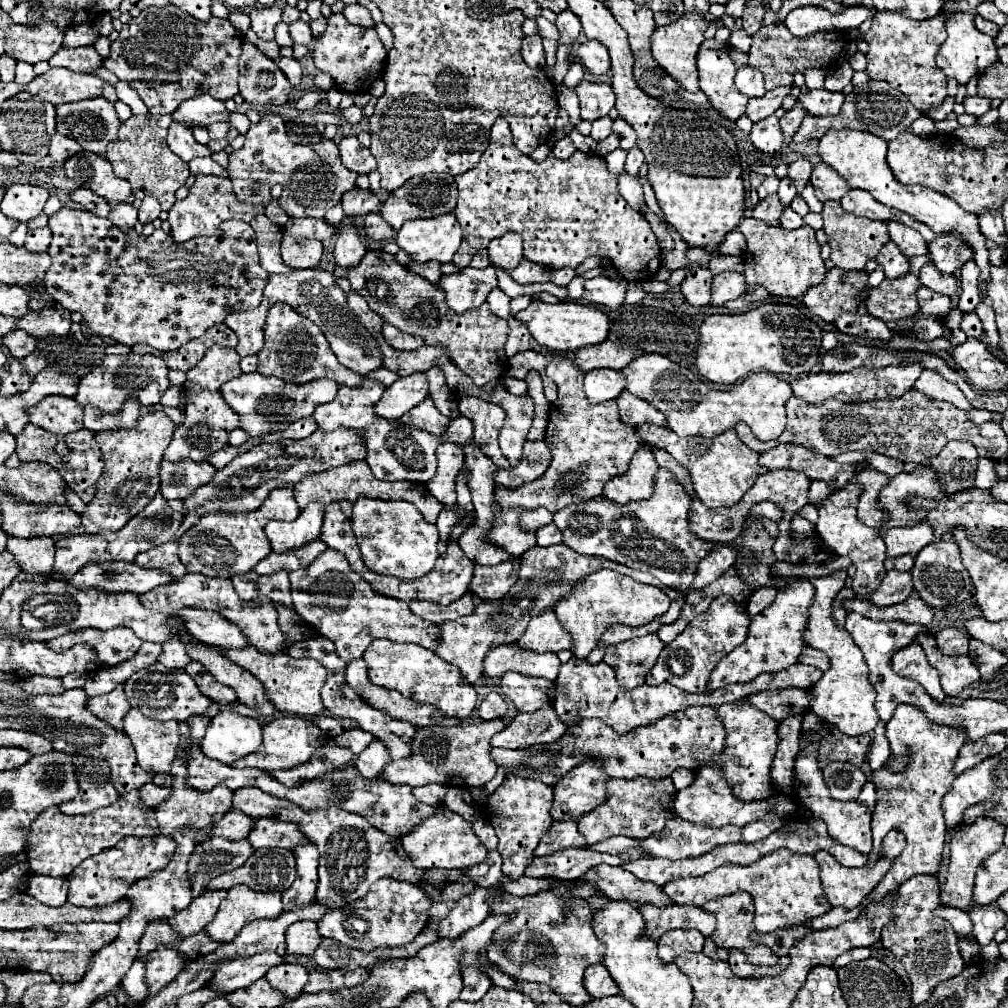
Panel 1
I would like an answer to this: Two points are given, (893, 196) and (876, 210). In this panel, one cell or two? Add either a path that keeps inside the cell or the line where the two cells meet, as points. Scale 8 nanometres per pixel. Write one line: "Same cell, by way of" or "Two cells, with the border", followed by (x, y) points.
Two cells, with the border (850, 189), (862, 189), (870, 193), (879, 203), (915, 217), (917, 221), (927, 225), (936, 235)

